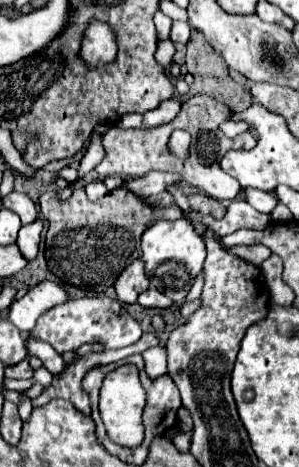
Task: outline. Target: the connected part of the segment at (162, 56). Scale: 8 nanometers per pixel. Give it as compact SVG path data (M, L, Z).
M171 39L161 41L161 43L159 43L159 49L157 49L157 53L155 53L157 61L167 67L167 65L173 61L173 55L175 55L175 43L173 43Z

